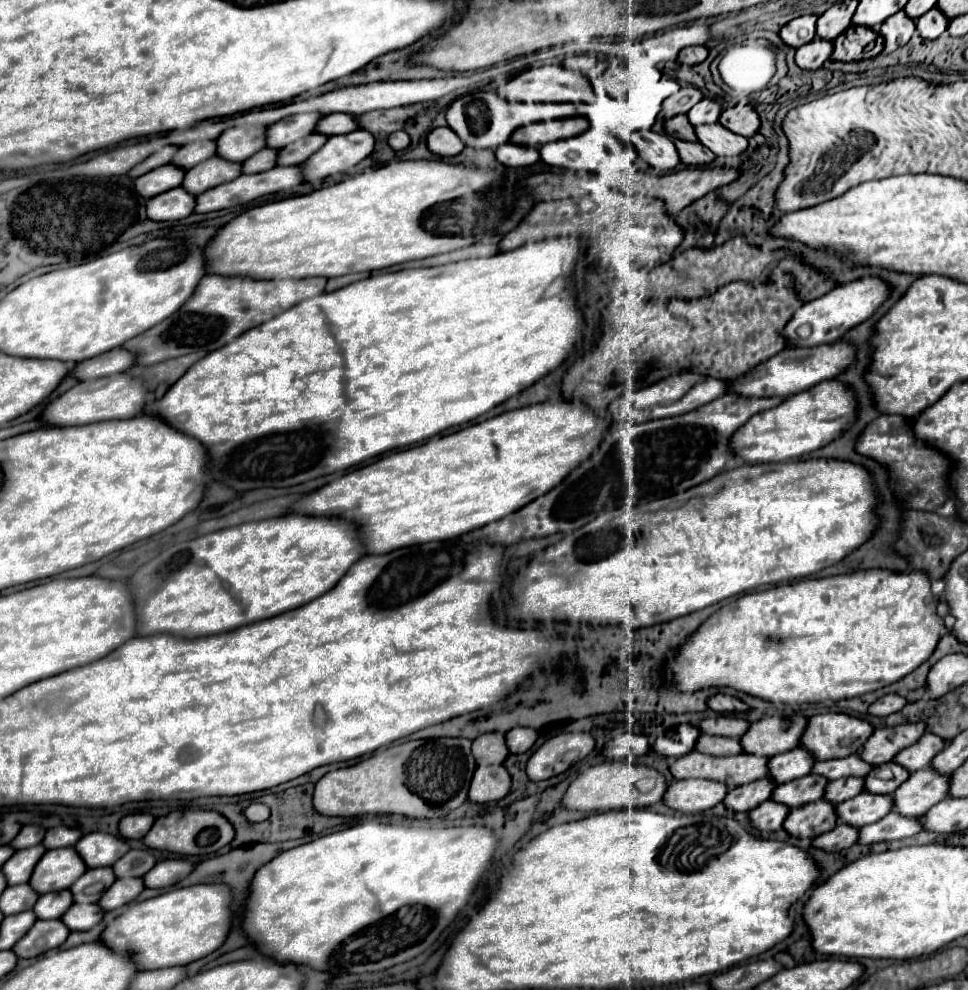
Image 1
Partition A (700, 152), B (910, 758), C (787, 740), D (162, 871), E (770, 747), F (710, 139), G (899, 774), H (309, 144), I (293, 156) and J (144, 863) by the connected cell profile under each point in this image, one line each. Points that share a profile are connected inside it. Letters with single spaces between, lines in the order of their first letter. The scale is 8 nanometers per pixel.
A
B
C E
D
F
G
H I
J

